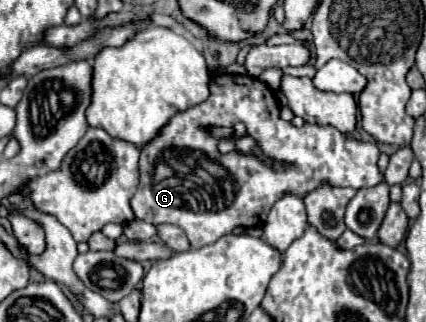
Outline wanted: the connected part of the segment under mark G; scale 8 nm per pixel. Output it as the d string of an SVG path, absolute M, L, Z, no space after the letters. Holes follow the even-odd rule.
M219 72L211 78L209 86L211 94L203 104L175 114L161 134L143 146L139 160L141 180L131 200L139 220L175 224L185 230L191 248L201 248L217 242L223 234L231 234L235 228L263 226L267 220L267 202L271 210L287 194L305 198L321 184L359 190L383 182L383 174L377 168L379 148L373 142L355 140L347 134L341 136L333 126L305 124L297 128L281 120L275 92L259 78ZM237 122L245 124L247 134L255 138L267 158L287 166L277 170L267 166L263 158L239 150L221 154L211 128L231 128Z

